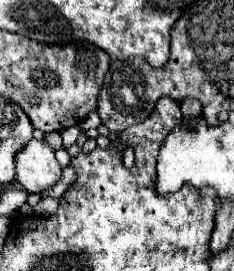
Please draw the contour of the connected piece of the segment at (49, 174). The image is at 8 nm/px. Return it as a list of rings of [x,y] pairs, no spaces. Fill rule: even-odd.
[[[32,139],[20,155],[16,155],[16,179],[24,189],[40,193],[62,177],[62,167],[54,157],[54,149],[44,141]]]

